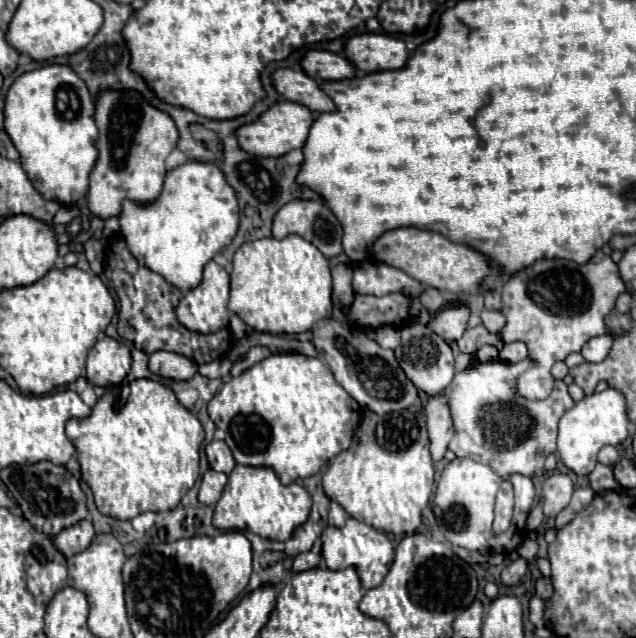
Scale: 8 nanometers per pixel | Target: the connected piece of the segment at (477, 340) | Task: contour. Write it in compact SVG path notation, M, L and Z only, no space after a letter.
M478 325L474 329L466 329L462 339L458 341L458 347L462 353L468 353L468 355L474 355L482 345L498 345L500 343L500 337L498 335L492 335L490 331L486 331L484 325Z

